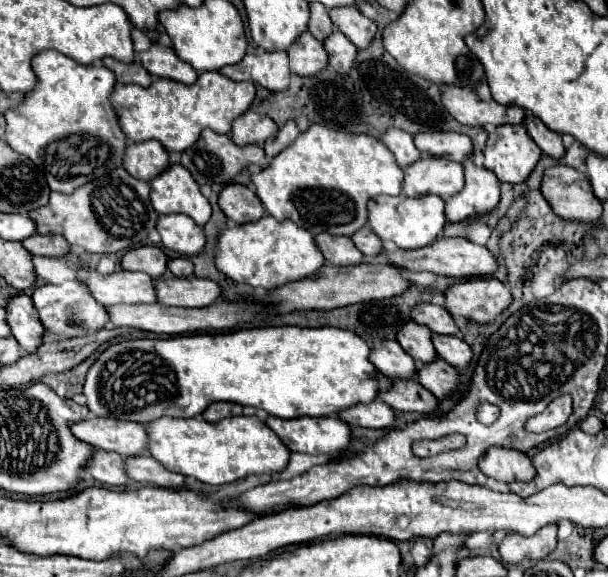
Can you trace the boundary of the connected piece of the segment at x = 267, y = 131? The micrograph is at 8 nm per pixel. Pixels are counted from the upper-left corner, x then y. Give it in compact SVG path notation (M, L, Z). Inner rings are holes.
M253 109L243 113L235 123L231 131L231 139L239 145L245 147L247 143L261 143L267 141L269 137L275 137L279 127L271 117L257 115Z

